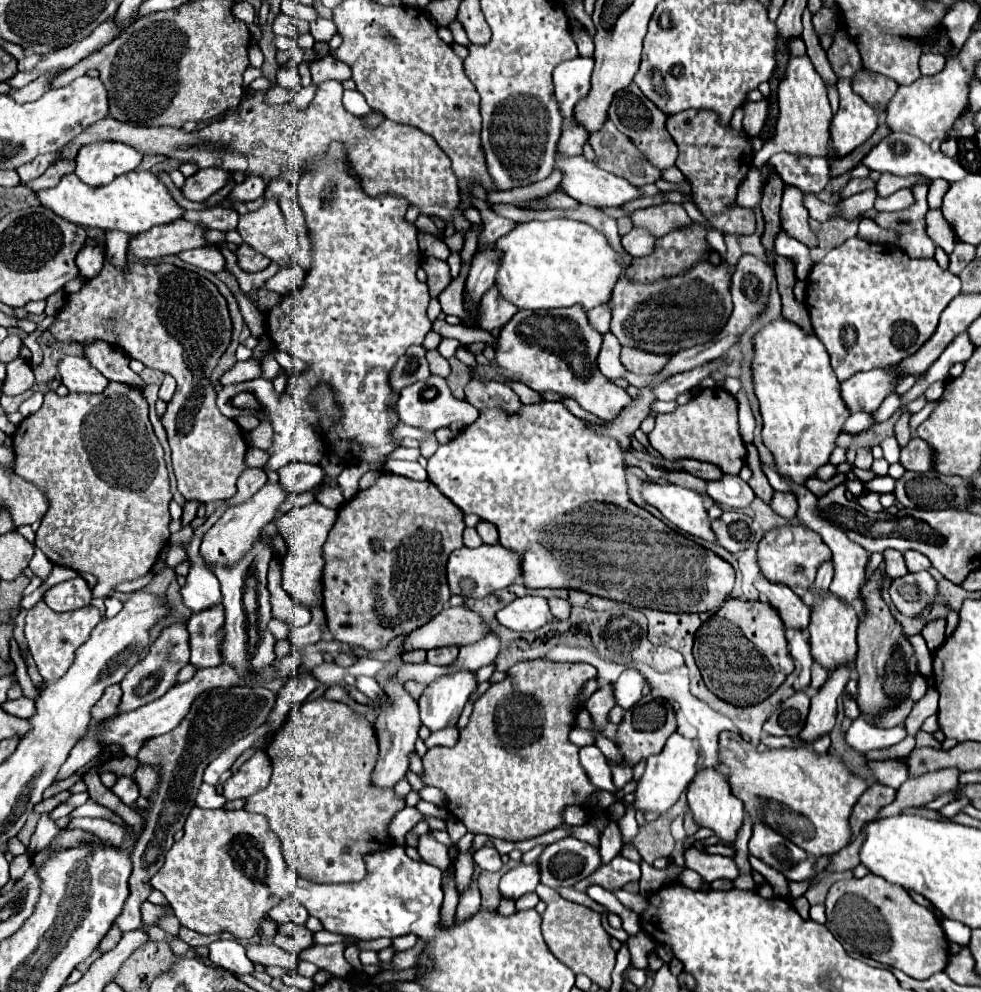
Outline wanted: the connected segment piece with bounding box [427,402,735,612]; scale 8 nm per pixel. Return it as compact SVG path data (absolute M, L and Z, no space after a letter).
M537 402L529 406L521 406L519 414L505 412L501 408L485 408L479 412L479 418L467 426L461 434L457 434L451 442L441 444L437 452L429 458L427 464L429 480L465 514L477 514L481 520L491 522L499 530L499 544L507 546L509 550L515 550L523 558L523 582L527 588L577 588L589 594L597 594L603 598L627 602L637 608L655 608L663 612L709 612L719 608L729 592L733 590L735 582L735 570L729 562L715 556L711 550L705 550L691 542L689 538L677 534L673 528L665 526L659 518L649 514L647 510L633 504L627 492L627 480L625 480L625 450L617 444L617 440L609 436L597 434L593 428L587 426L585 420L575 418L563 402Z

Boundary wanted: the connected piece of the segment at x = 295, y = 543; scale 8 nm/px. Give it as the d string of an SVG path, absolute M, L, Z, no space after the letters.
M311 502L309 506L297 506L273 520L277 532L287 542L287 554L280 560L281 576L283 576L281 586L297 606L313 608L321 604L321 598L317 596L317 588L321 586L321 576L323 576L323 544L335 520L337 520L337 510L325 508L317 502Z

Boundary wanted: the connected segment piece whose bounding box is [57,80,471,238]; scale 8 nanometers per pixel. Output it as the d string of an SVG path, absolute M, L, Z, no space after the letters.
M327 80L319 84L319 90L313 98L313 102L307 108L297 108L295 102L283 102L283 104L267 104L265 102L265 92L263 90L247 90L243 102L229 110L223 120L211 122L203 130L195 132L185 132L183 128L171 128L171 126L157 126L157 128L147 128L147 126L131 126L123 124L111 116L95 122L87 130L83 130L79 136L75 136L59 154L57 160L73 160L79 152L79 148L95 142L123 142L135 148L141 154L161 154L167 158L175 158L179 162L195 162L199 168L223 168L229 172L243 172L247 176L259 176L259 178L269 178L275 180L279 176L285 176L291 188L299 186L299 180L307 174L311 162L315 158L321 158L327 154L327 148L333 140L343 142L347 154L345 160L351 168L351 172L359 178L359 184L367 196L381 196L381 194L395 194L397 198L403 198L409 202L409 206L415 206L419 214L425 214L429 218L439 218L445 222L445 226L453 224L455 232L461 232L463 238L467 236L471 224L459 210L459 188L457 188L457 176L451 170L451 160L439 146L433 142L429 134L423 134L421 130L415 130L413 126L407 124L395 124L391 120L383 120L377 128L367 128L365 122L353 114L349 114L339 98L339 90L343 90L341 82Z

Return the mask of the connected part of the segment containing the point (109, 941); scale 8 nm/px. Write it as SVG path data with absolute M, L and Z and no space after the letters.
M113 924L111 930L105 934L105 938L99 943L98 949L102 953L109 952L109 950L113 950L117 946L119 940L121 940L121 930L115 928L115 924Z

